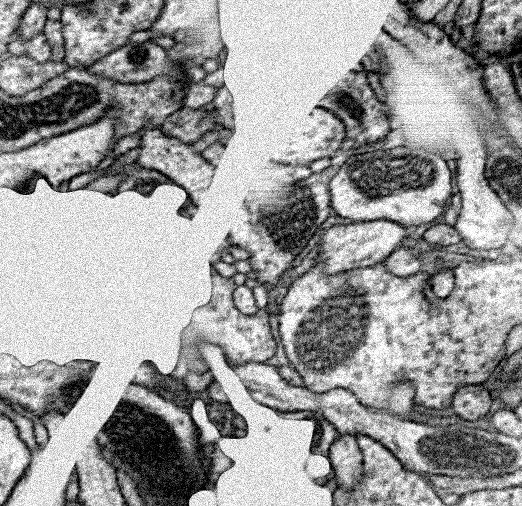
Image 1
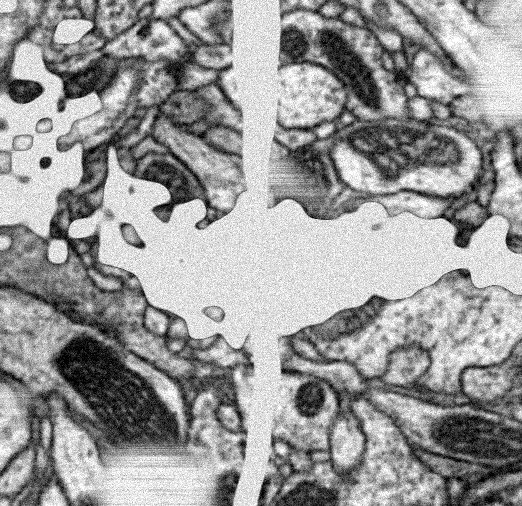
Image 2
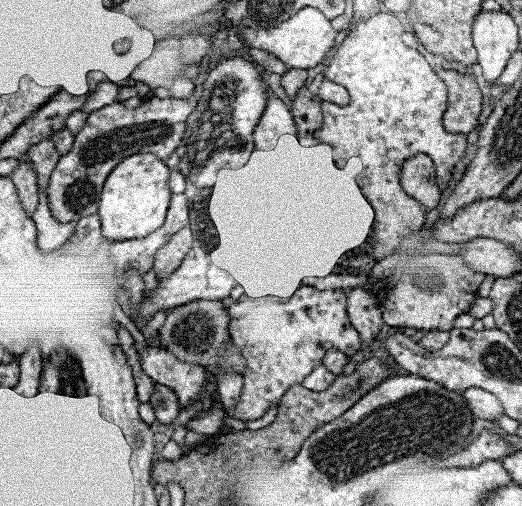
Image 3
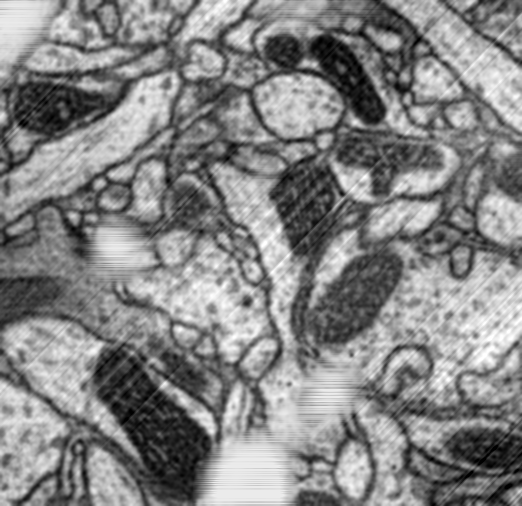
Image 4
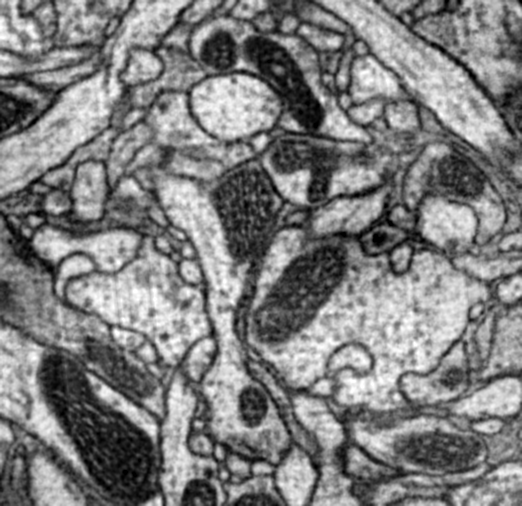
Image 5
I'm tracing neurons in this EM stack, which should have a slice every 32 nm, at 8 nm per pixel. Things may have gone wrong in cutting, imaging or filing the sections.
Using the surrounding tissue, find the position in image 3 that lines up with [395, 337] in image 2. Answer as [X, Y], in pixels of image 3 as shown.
[393, 183]

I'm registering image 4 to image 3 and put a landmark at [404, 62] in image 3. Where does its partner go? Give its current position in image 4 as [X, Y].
[512, 320]

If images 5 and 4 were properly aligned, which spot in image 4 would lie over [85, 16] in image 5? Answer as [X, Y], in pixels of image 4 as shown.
[149, 12]

